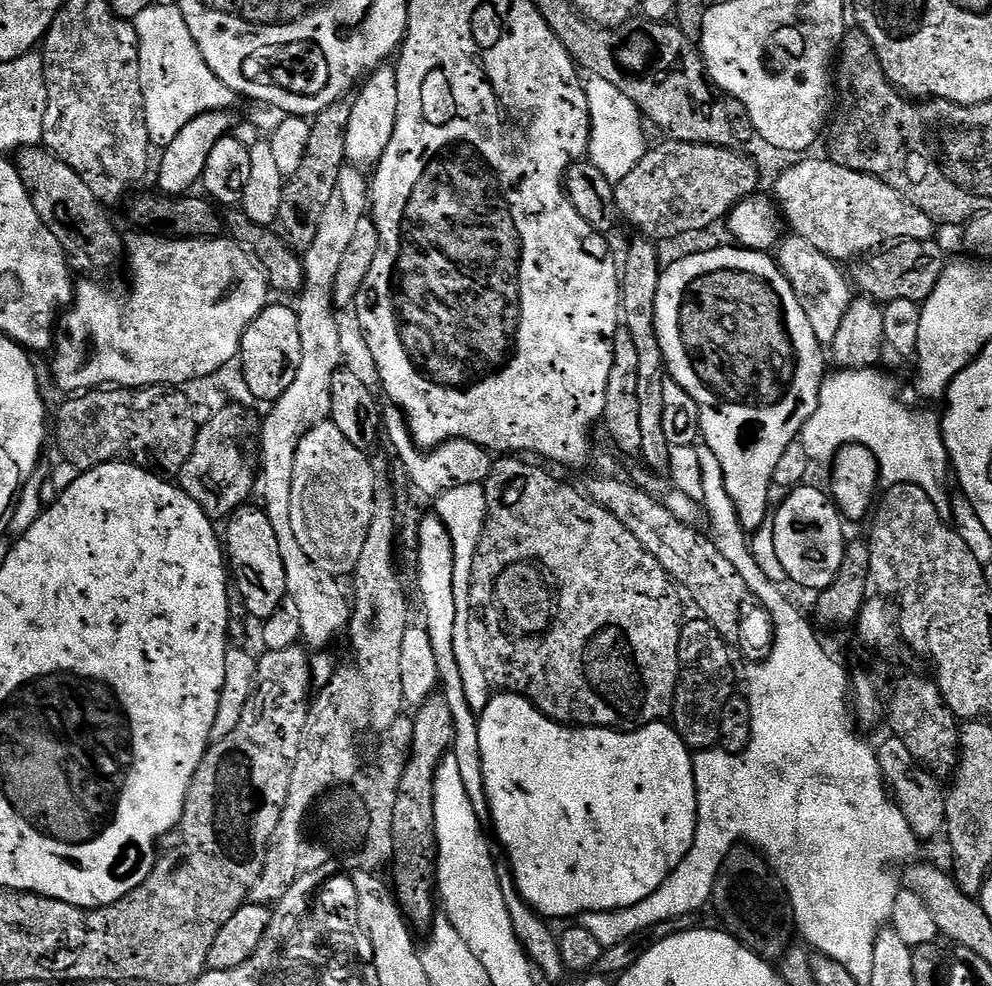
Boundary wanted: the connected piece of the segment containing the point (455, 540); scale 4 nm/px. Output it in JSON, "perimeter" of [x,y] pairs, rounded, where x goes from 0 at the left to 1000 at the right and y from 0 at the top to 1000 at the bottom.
{"perimeter":[[[485,491],[459,494],[439,506],[438,515],[441,522],[454,543],[456,550],[456,593],[458,594],[458,609],[461,638],[469,638],[473,629],[475,617],[475,597],[478,566],[481,554],[484,553],[485,542],[492,525],[492,510],[489,497]]]}

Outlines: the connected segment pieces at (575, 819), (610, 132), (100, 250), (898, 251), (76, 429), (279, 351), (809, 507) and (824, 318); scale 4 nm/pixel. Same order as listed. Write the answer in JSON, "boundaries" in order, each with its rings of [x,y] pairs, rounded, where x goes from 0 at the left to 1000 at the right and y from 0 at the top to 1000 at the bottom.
{"boundaries":[[[[500,704],[495,707],[493,714],[488,722],[483,723],[482,753],[485,757],[485,781],[488,783],[488,801],[492,809],[492,817],[495,824],[495,835],[500,836],[500,844],[504,847],[504,852],[508,855],[508,860],[512,863],[512,868],[516,871],[516,884],[520,887],[520,897],[524,900],[524,905],[528,908],[527,916],[535,921],[537,925],[549,930],[556,929],[578,929],[584,931],[590,925],[622,925],[624,921],[634,921],[643,915],[647,915],[647,911],[655,911],[655,907],[659,907],[659,903],[663,903],[667,899],[667,895],[671,895],[671,890],[681,881],[688,874],[688,870],[692,870],[692,866],[696,862],[696,858],[702,849],[702,827],[704,826],[704,809],[702,808],[702,794],[700,793],[700,777],[698,776],[699,764],[696,762],[692,752],[685,747],[684,742],[676,733],[666,732],[664,734],[653,734],[649,738],[639,738],[636,740],[622,740],[619,738],[587,738],[584,736],[574,736],[571,734],[561,734],[559,730],[555,730],[549,726],[531,706],[527,704]]],[[[609,82],[590,84],[593,103],[594,141],[593,162],[618,187],[630,181],[645,164],[653,151],[649,138],[648,117],[637,101],[631,99],[622,88]]],[[[40,148],[20,151],[14,165],[34,205],[34,213],[38,213],[50,237],[58,241],[69,257],[72,271],[78,277],[85,276],[81,278],[97,278],[93,276],[105,276],[115,271],[121,260],[121,239],[109,220],[110,212],[91,197],[87,185],[83,185],[71,168]]],[[[913,243],[903,245],[894,254],[884,255],[868,263],[857,276],[857,284],[864,297],[884,306],[897,304],[922,304],[930,306],[942,294],[946,282],[952,277],[954,261],[950,253],[939,243]]],[[[165,391],[134,395],[114,392],[112,396],[89,396],[66,406],[69,407],[56,418],[54,447],[60,454],[64,466],[77,477],[98,475],[114,469],[128,469],[161,481],[177,481],[183,473],[188,473],[196,456],[200,418],[181,396],[170,396]]],[[[271,307],[260,323],[252,327],[242,348],[241,363],[246,372],[248,388],[259,408],[277,408],[292,396],[292,387],[300,379],[300,367],[304,367],[304,339],[300,331],[297,311]]],[[[807,491],[797,496],[791,503],[780,529],[780,560],[793,584],[804,594],[820,600],[834,597],[854,561],[851,548],[851,527],[843,510],[830,499],[816,491]]],[[[794,237],[786,243],[780,256],[782,268],[787,272],[788,278],[800,292],[803,305],[807,307],[808,314],[813,314],[813,323],[817,323],[820,331],[820,342],[828,351],[838,351],[845,339],[845,331],[849,331],[849,323],[853,323],[853,314],[861,303],[861,292],[844,265],[838,264],[825,249],[813,245],[813,241],[801,237]]]]}

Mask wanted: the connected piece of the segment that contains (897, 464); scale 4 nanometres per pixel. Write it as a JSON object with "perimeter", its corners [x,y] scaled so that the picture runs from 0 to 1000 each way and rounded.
{"perimeter":[[[883,373],[846,374],[827,390],[821,420],[810,429],[806,441],[816,468],[838,470],[851,451],[869,451],[882,463],[886,490],[893,495],[907,491],[934,494],[958,479],[951,431],[947,421],[923,416],[907,406],[902,385]]]}

